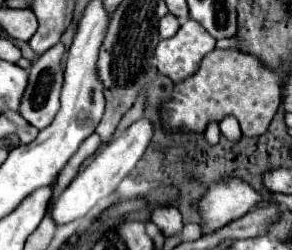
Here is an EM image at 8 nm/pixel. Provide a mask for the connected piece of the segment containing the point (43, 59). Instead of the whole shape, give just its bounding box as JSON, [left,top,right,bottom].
[20,42,66,130]

